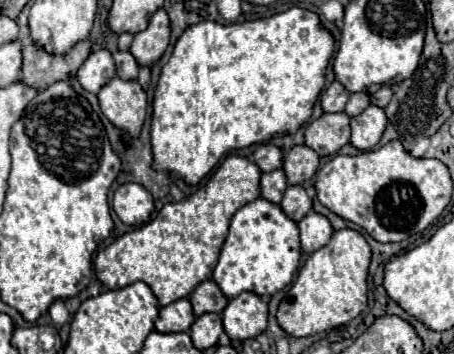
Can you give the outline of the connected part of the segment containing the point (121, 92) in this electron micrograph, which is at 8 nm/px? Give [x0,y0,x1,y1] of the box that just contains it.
[99,77,147,139]

